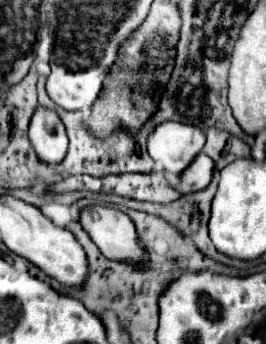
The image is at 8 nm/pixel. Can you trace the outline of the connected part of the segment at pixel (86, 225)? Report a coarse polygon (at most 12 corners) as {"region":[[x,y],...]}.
{"region":[[89,205],[79,223],[107,259],[145,267],[135,225],[115,207]]}

